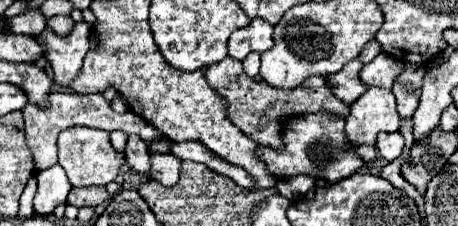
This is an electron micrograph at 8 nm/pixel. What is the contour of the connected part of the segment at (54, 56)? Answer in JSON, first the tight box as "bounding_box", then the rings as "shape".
{"bounding_box":[37,21,91,87],"shape":[[[81,21],[75,25],[71,37],[67,39],[57,37],[49,29],[45,29],[45,33],[37,37],[39,43],[47,43],[47,59],[53,67],[57,85],[69,87],[71,81],[81,73],[83,57],[89,51],[89,35],[91,27],[85,21]]]}

